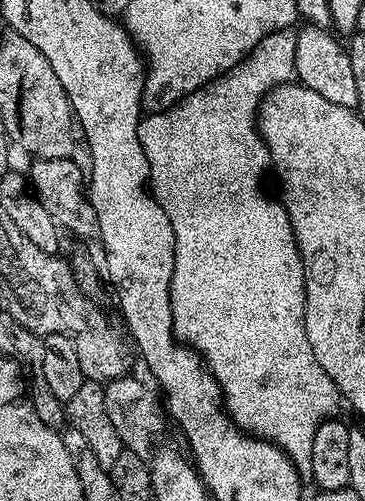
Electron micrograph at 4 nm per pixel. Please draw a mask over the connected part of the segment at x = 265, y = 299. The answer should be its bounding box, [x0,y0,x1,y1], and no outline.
[138,29,340,477]

